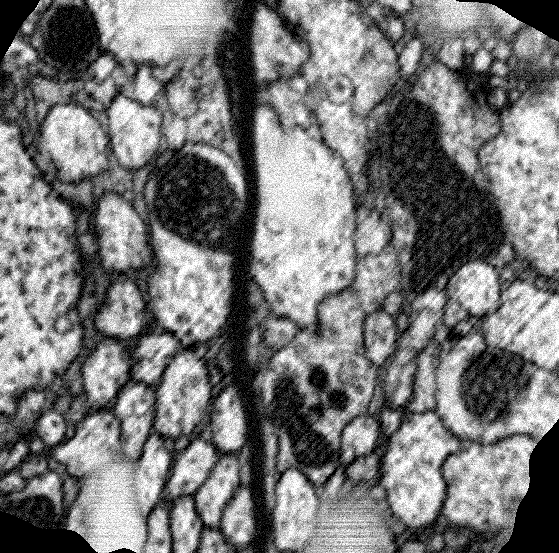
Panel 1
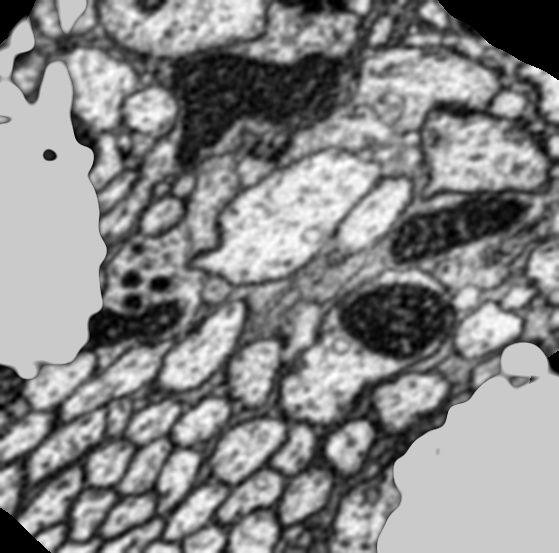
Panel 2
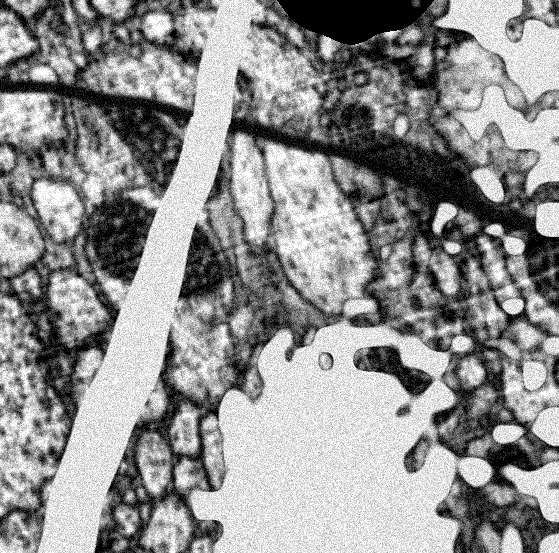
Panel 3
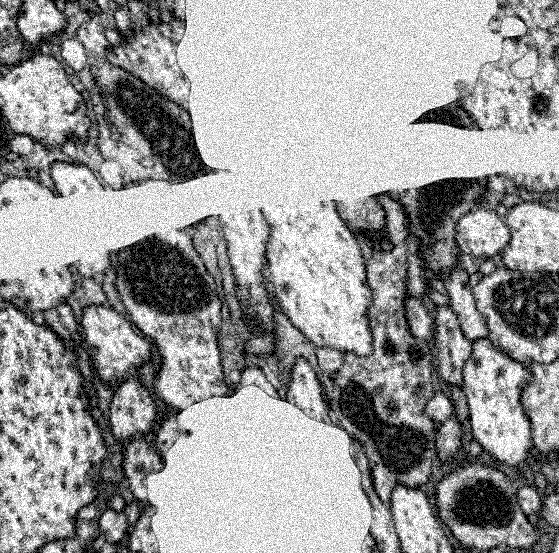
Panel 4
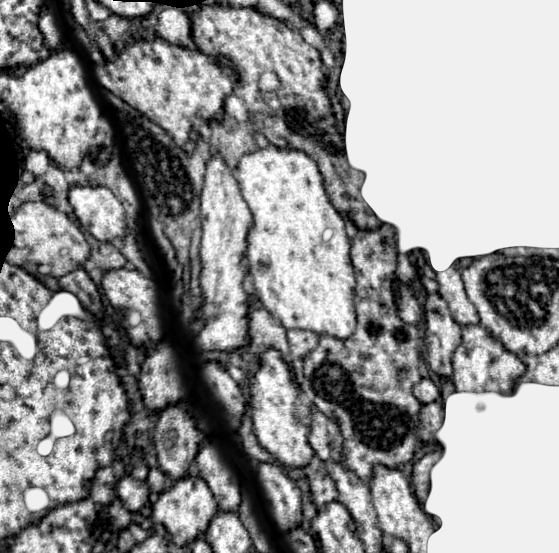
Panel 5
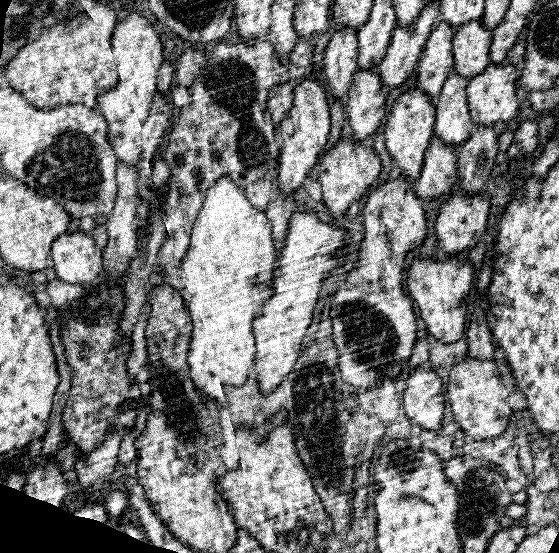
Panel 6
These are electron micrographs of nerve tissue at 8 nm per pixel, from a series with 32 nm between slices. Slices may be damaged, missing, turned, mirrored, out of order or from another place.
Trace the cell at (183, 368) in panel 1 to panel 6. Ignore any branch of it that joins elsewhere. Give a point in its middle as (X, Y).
(408, 129)

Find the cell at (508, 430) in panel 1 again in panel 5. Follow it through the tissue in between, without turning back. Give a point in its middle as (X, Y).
(528, 303)

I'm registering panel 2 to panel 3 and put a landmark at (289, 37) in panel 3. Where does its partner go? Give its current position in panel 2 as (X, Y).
(420, 44)

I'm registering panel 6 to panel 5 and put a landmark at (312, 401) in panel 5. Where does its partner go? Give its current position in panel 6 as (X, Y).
(274, 138)

